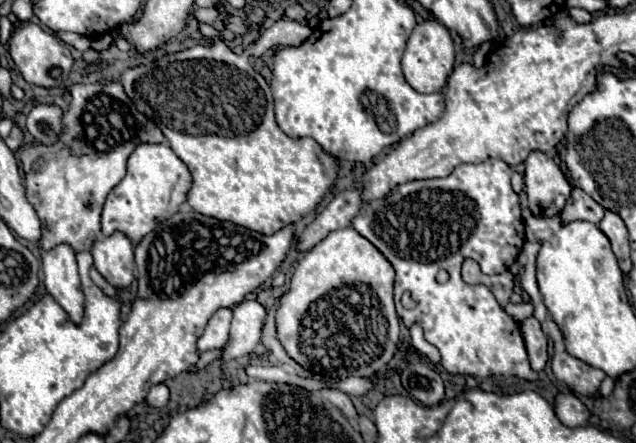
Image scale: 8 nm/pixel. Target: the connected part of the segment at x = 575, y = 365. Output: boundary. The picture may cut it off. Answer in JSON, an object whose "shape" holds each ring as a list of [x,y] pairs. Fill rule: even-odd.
{"shape":[[[550,317],[542,323],[542,329],[552,339],[552,345],[554,345],[554,357],[552,357],[554,377],[576,395],[584,395],[590,399],[598,397],[600,395],[600,383],[606,375],[600,369],[596,369],[596,367],[566,353],[562,333]]]}

